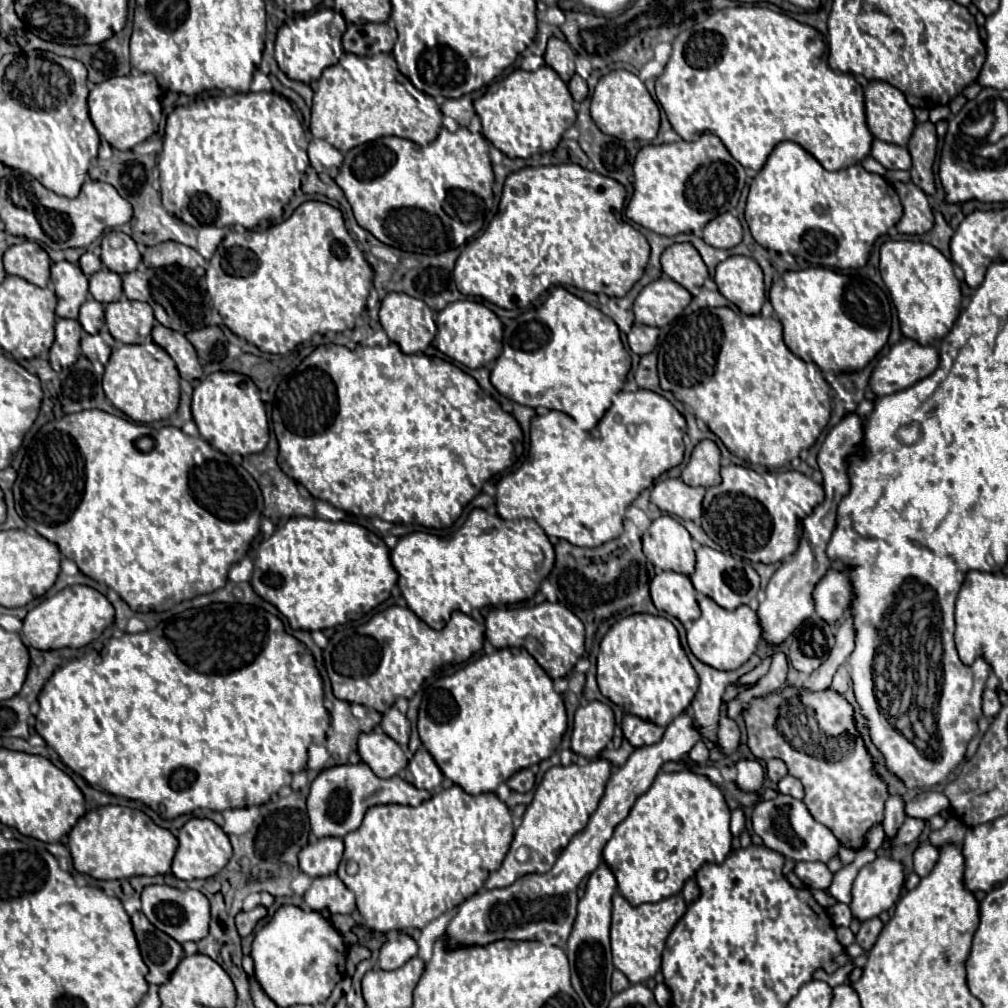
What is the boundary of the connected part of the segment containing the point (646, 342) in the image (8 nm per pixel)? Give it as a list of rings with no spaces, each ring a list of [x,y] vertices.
[[[634,324],[628,334],[628,344],[634,354],[642,356],[642,354],[648,354],[656,346],[656,338],[658,338],[658,328]]]

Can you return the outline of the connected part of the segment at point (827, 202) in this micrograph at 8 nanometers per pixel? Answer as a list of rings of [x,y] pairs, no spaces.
[[[780,142],[774,146],[764,168],[754,176],[746,200],[746,222],[754,240],[762,248],[774,252],[790,252],[792,256],[802,258],[812,266],[826,266],[838,270],[862,268],[874,246],[874,240],[886,234],[888,228],[900,220],[900,216],[900,198],[892,184],[886,182],[882,176],[866,172],[860,164],[828,172],[796,142]]]

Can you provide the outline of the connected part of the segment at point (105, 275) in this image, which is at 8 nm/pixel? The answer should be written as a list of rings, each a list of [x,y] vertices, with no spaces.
[[[102,268],[98,270],[96,274],[92,274],[90,278],[90,294],[102,302],[102,304],[108,304],[108,302],[116,302],[120,296],[122,296],[122,282],[120,282],[120,276],[108,268]]]

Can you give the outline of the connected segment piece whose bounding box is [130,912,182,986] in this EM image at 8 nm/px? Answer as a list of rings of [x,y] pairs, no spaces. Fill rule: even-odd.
[[[134,912],[130,920],[144,964],[148,966],[146,982],[160,986],[170,978],[174,968],[178,966],[182,958],[182,946],[162,930],[154,928],[142,912]]]

